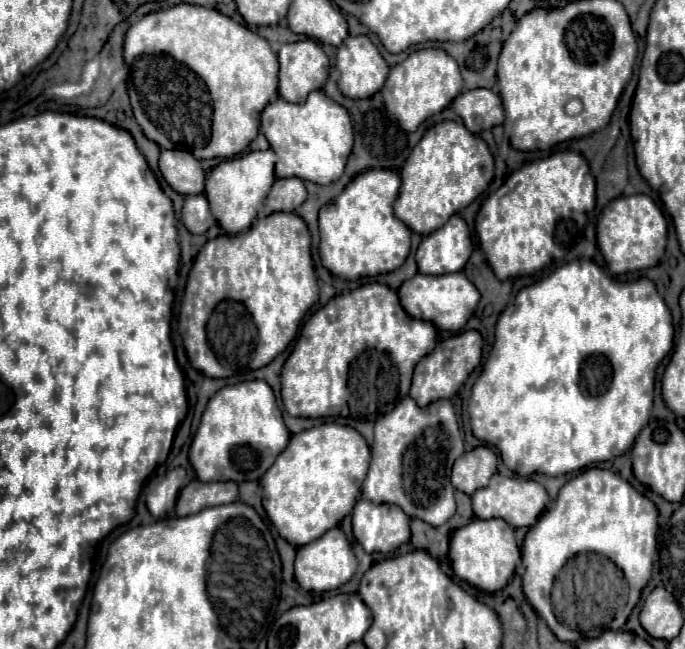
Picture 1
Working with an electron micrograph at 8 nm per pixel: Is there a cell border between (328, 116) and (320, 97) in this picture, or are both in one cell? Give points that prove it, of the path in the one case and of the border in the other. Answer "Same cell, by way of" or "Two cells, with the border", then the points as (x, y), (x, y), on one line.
Same cell, by way of (322, 109)

